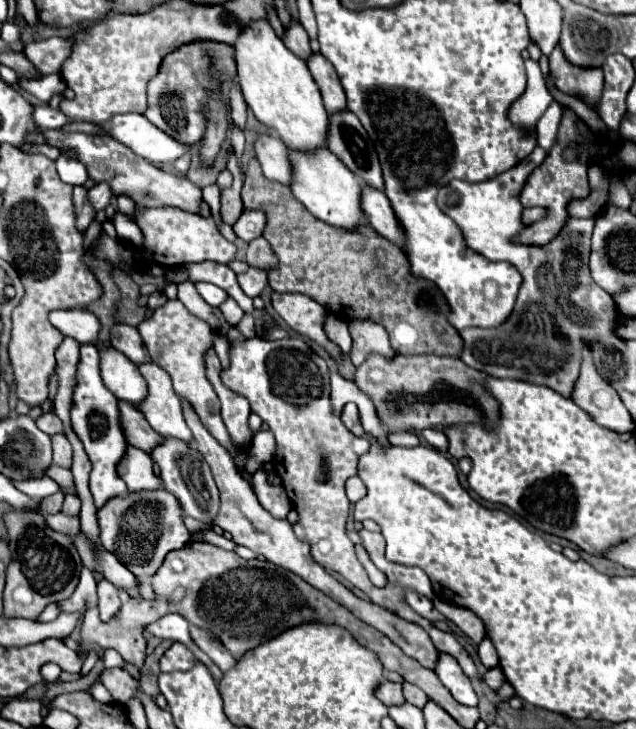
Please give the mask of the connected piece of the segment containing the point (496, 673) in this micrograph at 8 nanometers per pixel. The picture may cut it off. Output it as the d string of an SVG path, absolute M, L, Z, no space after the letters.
M500 667L488 669L486 675L484 675L484 679L486 679L486 683L488 683L490 689L498 689L498 687L502 685L502 681L504 681L504 677L502 677L502 669L500 669Z

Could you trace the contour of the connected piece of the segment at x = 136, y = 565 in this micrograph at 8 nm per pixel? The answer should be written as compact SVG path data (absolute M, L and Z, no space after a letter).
M140 491L126 497L110 499L98 509L100 543L106 551L118 557L136 575L154 575L166 553L184 547L190 541L190 531L182 521L182 509L168 491Z

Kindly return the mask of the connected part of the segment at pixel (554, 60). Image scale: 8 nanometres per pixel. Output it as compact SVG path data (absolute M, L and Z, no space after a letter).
M556 47L548 59L550 59L550 71L554 75L556 87L562 93L574 95L580 101L584 101L588 107L596 109L604 89L602 69L580 69L570 65L564 59L560 47Z

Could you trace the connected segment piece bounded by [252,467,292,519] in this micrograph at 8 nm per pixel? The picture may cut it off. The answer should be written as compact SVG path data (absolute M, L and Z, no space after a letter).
M262 467L252 475L252 483L254 483L254 493L256 493L260 505L268 513L272 513L276 519L286 519L288 511L292 509L292 503L286 497L286 491L282 487L268 485L266 471Z

